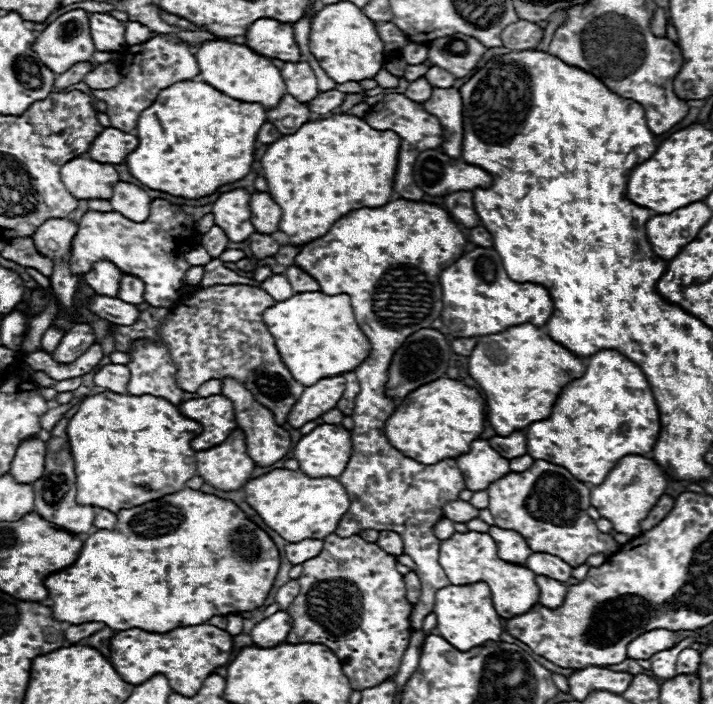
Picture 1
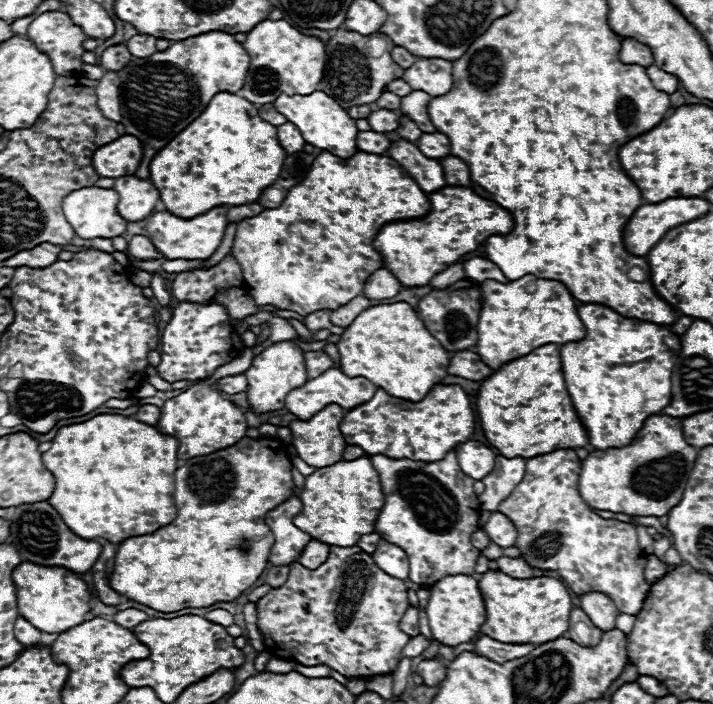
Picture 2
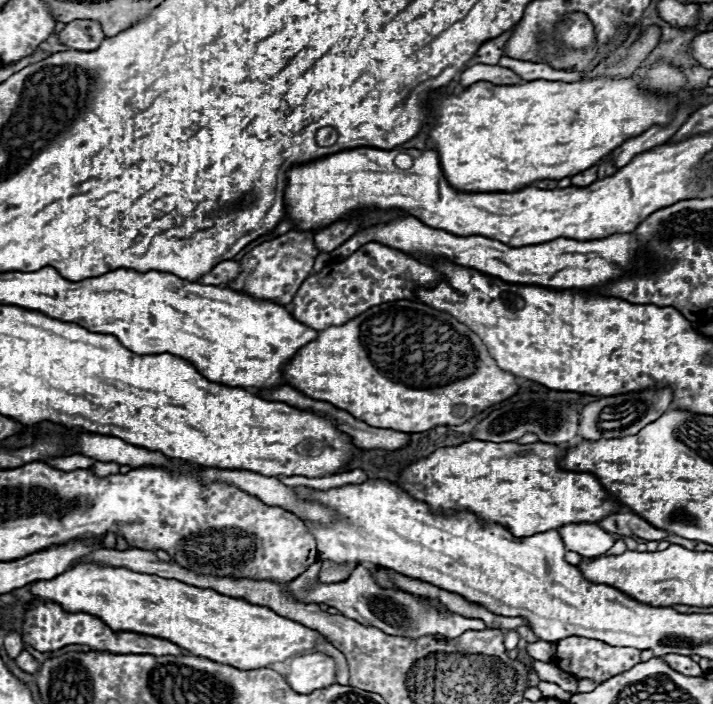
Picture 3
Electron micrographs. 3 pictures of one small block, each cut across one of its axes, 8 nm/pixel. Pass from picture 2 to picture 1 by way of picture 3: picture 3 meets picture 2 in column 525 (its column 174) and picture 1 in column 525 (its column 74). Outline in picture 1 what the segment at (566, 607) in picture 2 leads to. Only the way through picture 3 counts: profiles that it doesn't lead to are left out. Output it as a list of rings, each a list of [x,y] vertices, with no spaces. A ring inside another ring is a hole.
[[[454,532],[452,538],[442,540],[440,566],[444,568],[450,584],[454,584],[454,586],[486,582],[492,592],[494,608],[502,618],[512,618],[512,616],[524,614],[532,606],[538,604],[540,590],[536,586],[536,574],[522,564],[510,564],[510,562],[500,560],[496,554],[496,542],[490,538],[490,534],[482,534],[482,532],[458,534],[458,532]]]

